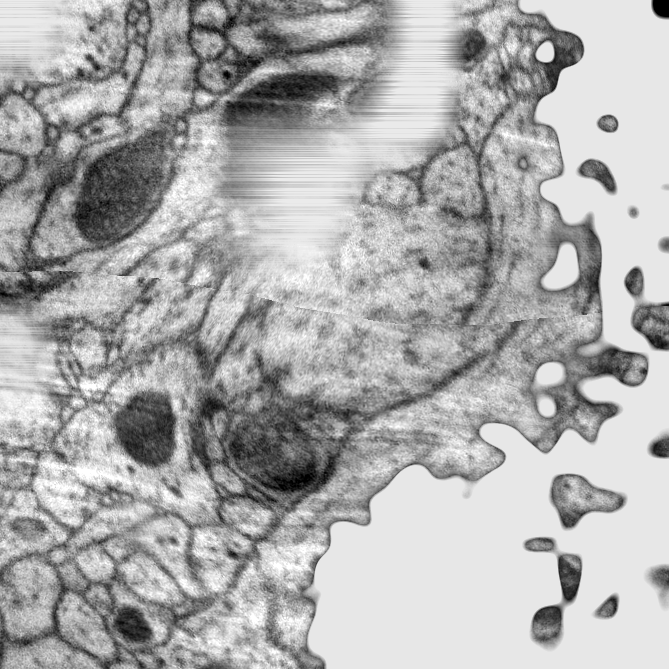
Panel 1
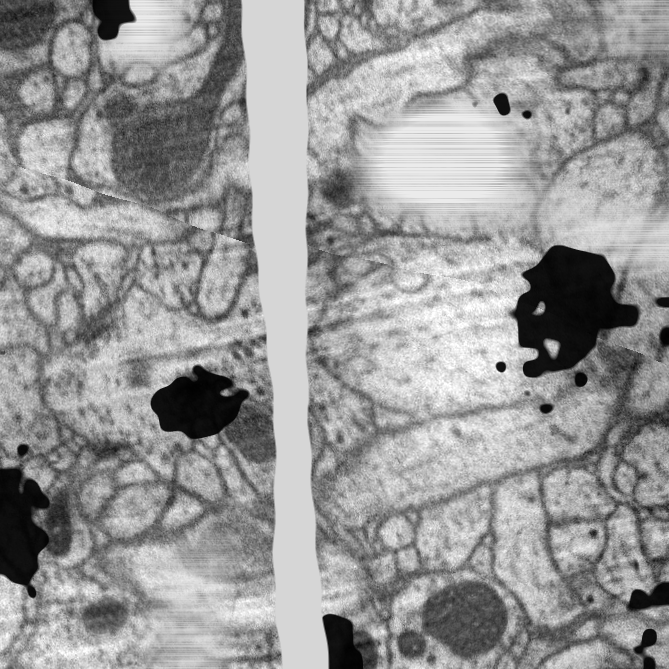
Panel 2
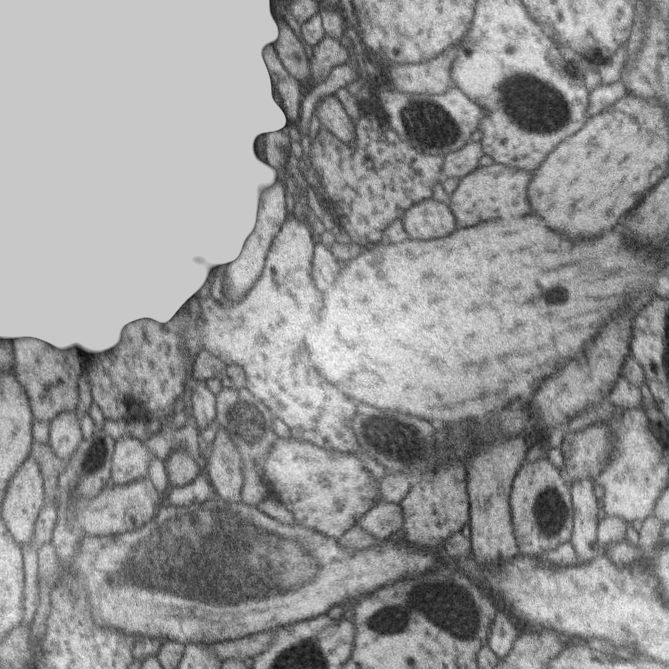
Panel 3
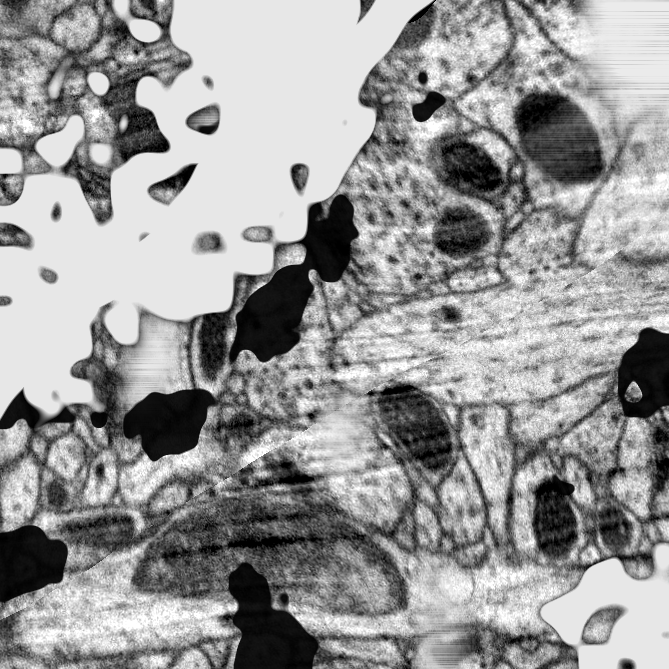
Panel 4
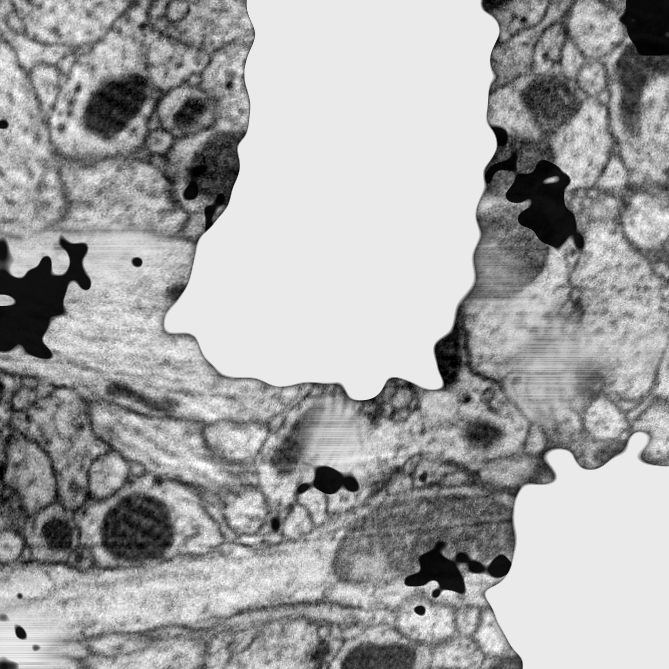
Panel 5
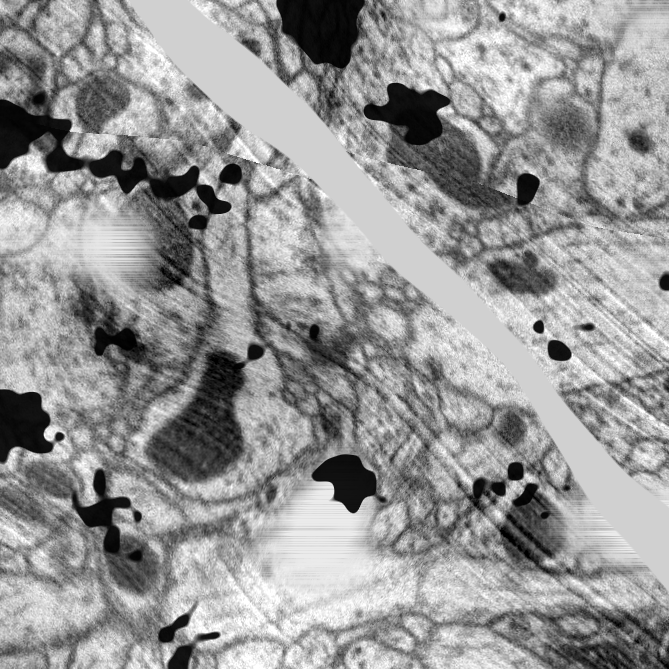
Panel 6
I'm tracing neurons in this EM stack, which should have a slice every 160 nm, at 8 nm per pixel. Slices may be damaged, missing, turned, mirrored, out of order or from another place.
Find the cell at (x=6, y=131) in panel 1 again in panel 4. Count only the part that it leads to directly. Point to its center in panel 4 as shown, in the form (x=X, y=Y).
(x=79, y=29)

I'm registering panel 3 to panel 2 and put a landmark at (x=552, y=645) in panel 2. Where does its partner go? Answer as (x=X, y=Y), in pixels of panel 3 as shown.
(x=530, y=666)

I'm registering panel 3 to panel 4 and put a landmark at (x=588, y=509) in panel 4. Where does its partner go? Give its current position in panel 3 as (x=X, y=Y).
(x=587, y=513)

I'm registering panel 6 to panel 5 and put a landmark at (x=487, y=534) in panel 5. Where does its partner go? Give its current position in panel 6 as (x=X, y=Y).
(x=179, y=581)

